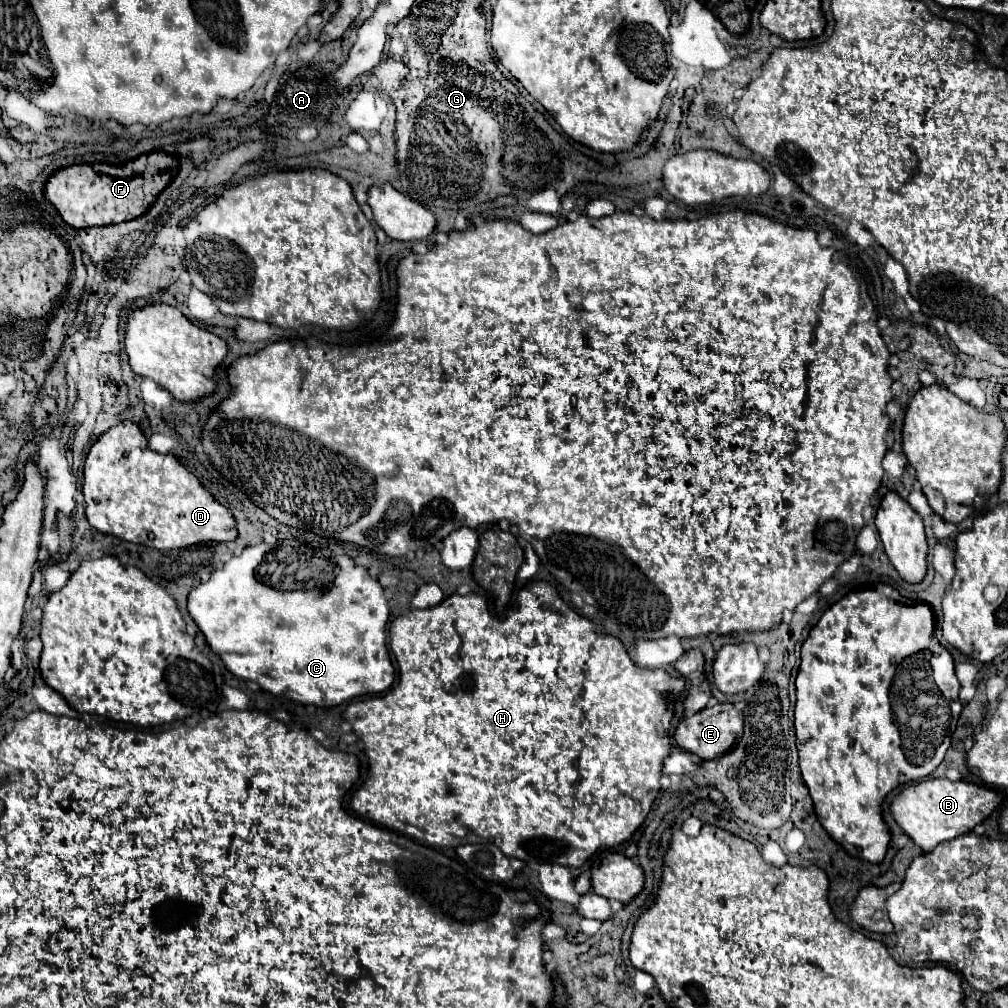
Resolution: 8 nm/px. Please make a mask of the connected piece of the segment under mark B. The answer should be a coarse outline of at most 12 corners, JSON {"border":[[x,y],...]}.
{"border":[[927,779],[891,803],[925,851],[965,835],[1005,799],[969,781]]}

